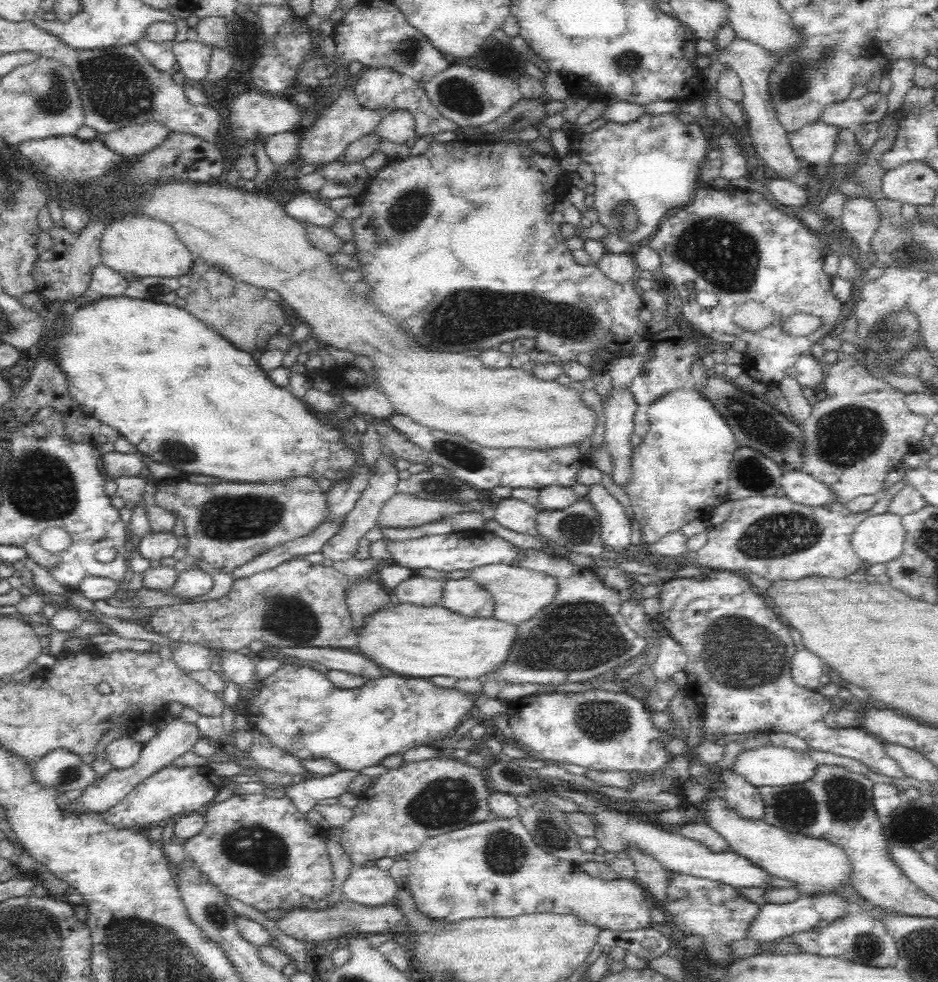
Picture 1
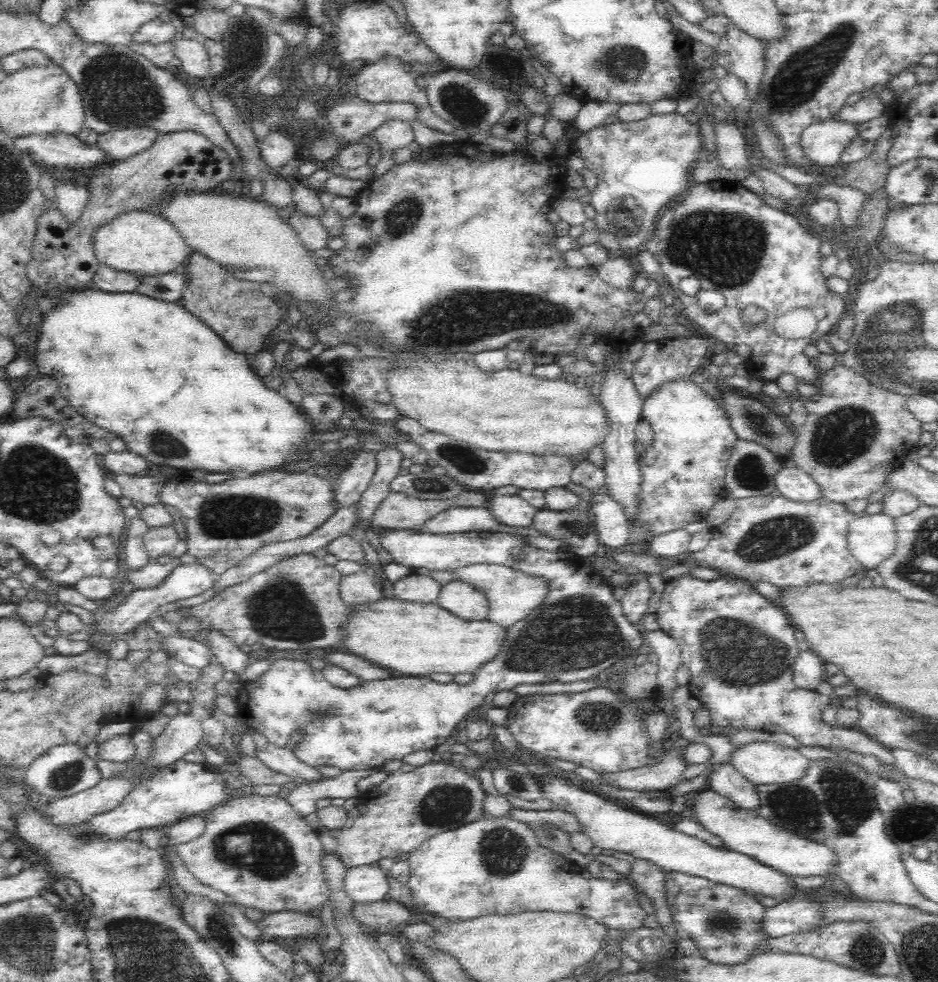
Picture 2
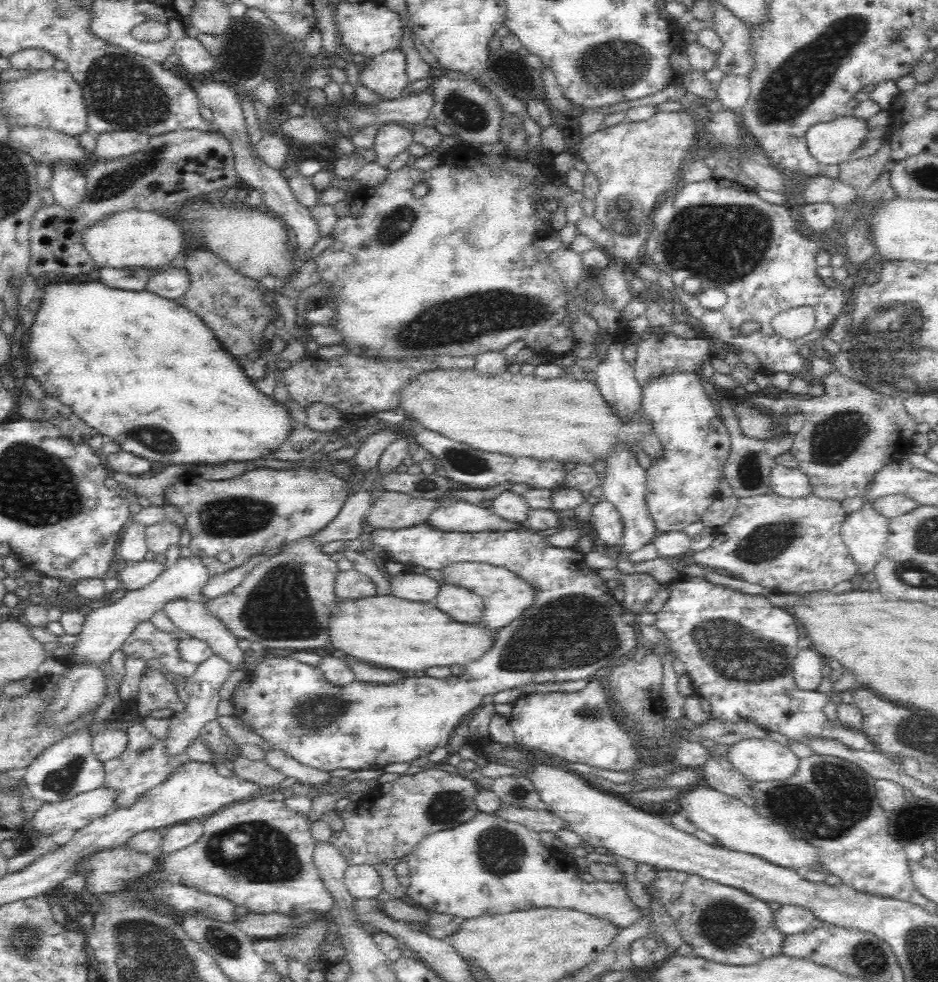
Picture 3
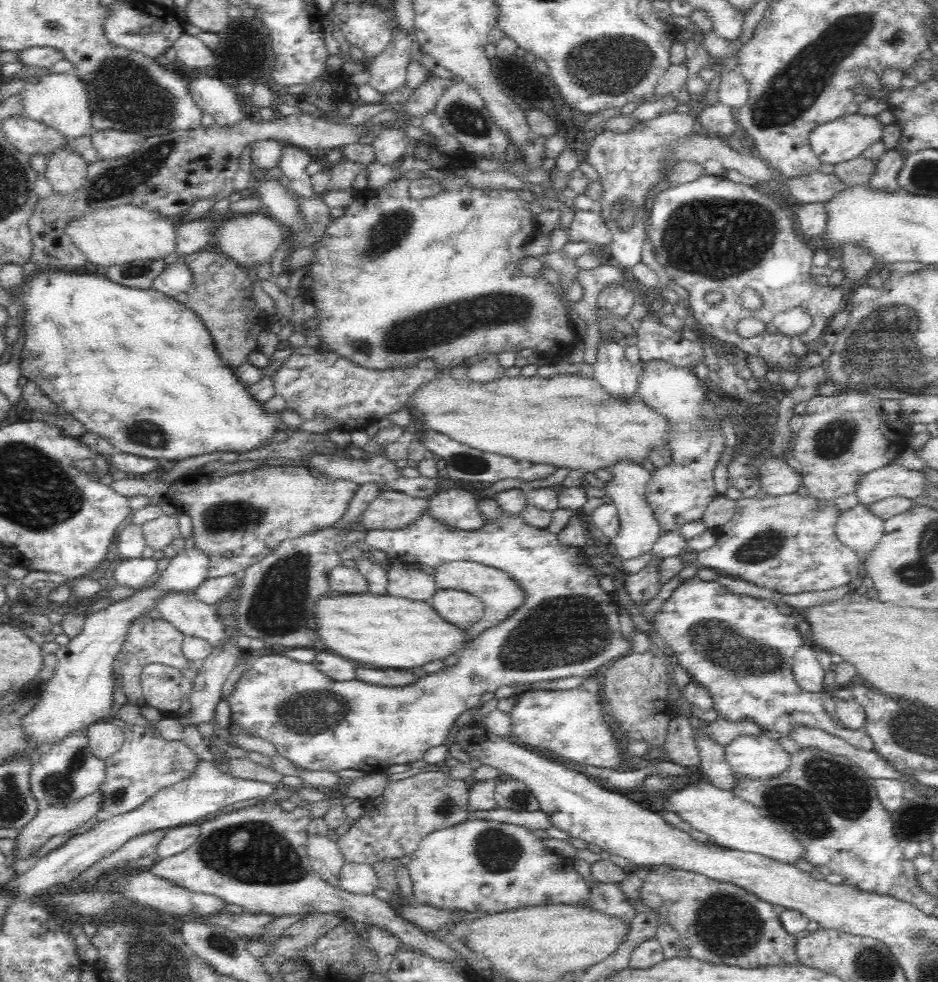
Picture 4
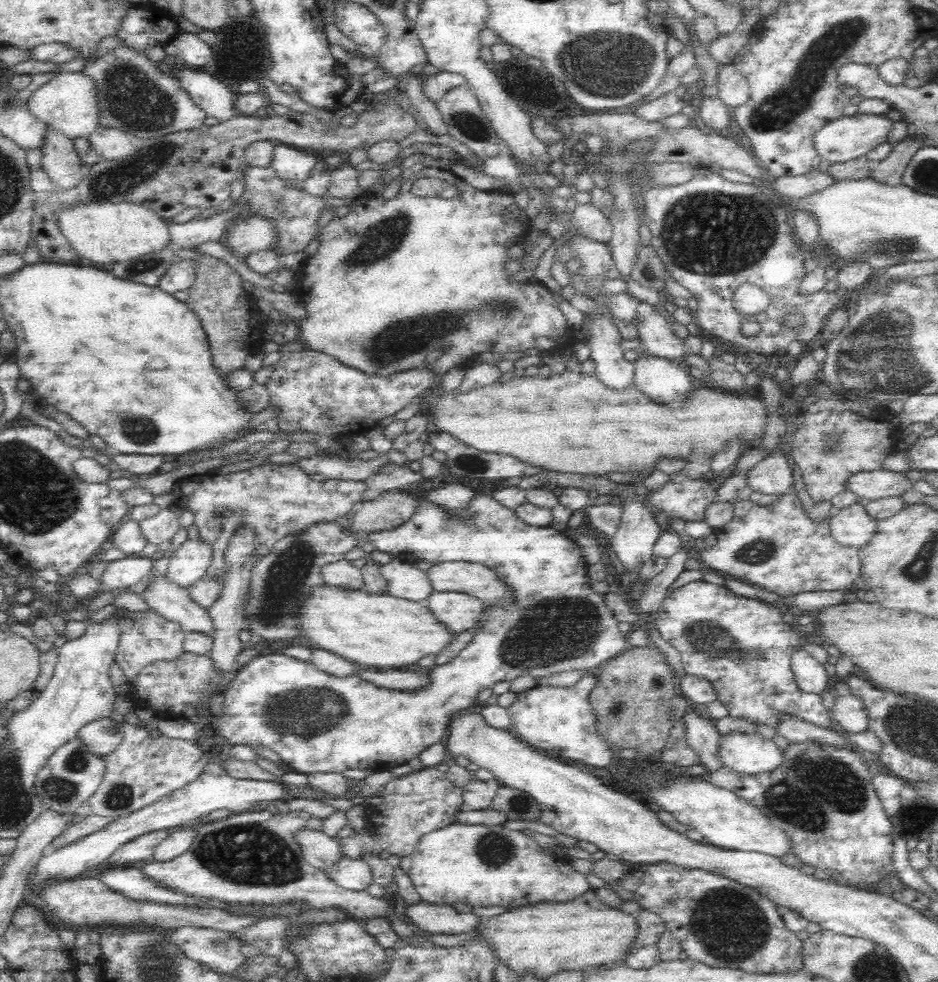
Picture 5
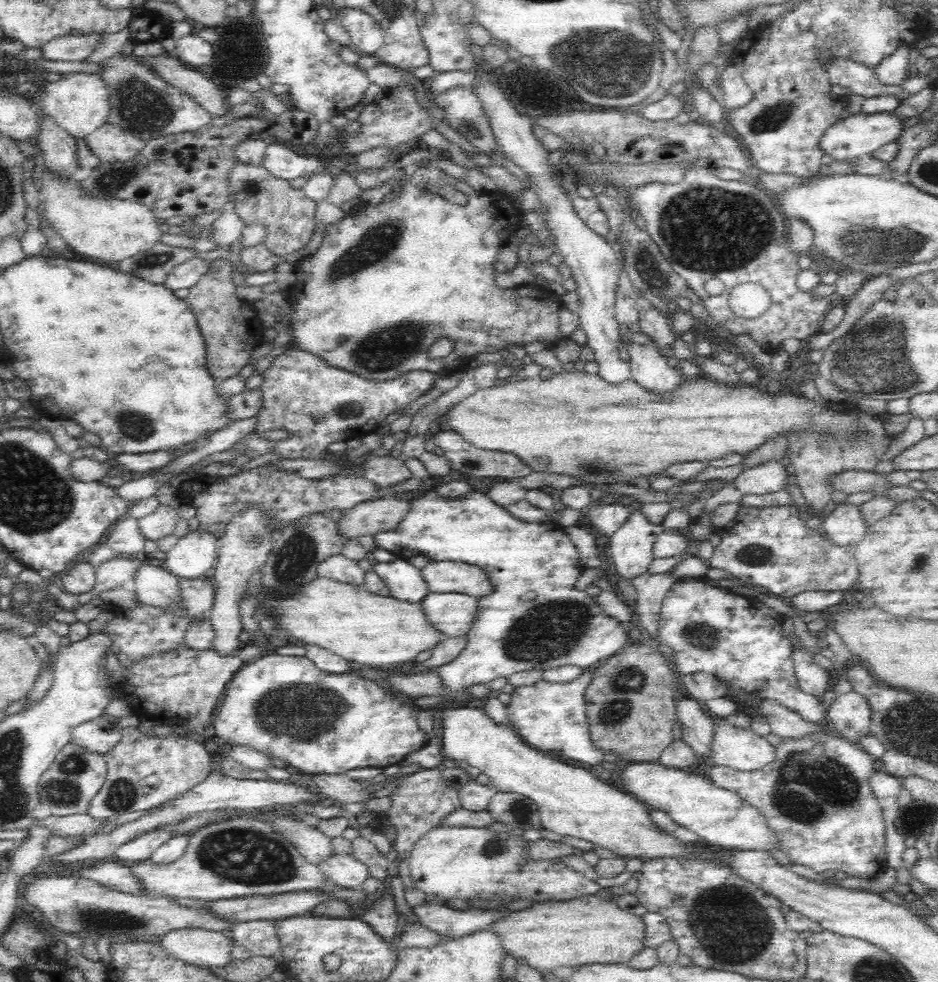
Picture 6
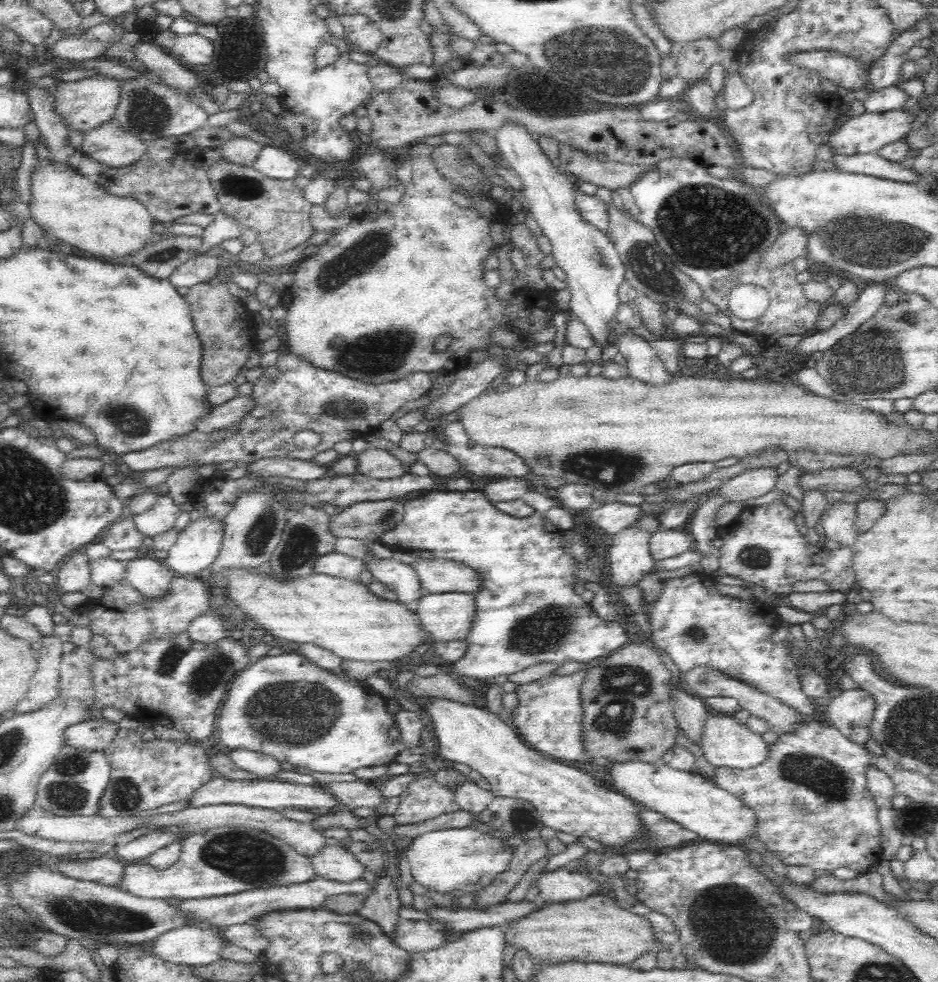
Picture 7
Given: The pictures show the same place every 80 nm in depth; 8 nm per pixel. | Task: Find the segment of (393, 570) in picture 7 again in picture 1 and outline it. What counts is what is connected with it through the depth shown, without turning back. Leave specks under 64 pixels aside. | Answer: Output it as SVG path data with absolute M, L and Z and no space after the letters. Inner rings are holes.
M416 573L408 580L402 580L392 592L396 594L398 602L410 603L416 606L440 605L444 580L420 576Z

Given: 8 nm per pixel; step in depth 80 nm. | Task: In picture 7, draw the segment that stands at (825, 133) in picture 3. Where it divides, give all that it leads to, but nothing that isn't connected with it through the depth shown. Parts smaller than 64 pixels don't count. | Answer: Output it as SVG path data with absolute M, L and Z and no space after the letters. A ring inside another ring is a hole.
M905 107L883 113L865 112L849 118L831 137L828 136L827 143L832 146L835 154L852 156L854 154L878 153L887 144L904 139L914 128L914 122L919 113L920 110L910 111Z

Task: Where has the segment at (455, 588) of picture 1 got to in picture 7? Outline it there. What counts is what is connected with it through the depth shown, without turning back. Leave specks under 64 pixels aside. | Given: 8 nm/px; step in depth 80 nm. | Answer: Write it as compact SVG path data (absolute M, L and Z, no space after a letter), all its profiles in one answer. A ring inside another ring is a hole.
M444 592L442 594L422 594L416 600L415 611L420 625L428 633L429 643L449 643L466 641L475 619L475 598L466 592Z

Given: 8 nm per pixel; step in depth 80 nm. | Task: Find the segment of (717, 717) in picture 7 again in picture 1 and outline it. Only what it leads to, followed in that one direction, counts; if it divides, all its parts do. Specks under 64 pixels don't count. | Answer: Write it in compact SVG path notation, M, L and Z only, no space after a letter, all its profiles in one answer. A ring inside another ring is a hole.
M776 740L767 746L742 751L733 765L733 770L756 788L762 786L800 785L811 778L810 776L814 774L816 768L817 765L814 760L806 752L791 750Z

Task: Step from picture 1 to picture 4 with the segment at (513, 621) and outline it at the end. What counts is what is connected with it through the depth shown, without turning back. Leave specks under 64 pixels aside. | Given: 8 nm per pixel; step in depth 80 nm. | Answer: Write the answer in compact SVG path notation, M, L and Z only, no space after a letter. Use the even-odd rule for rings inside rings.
M455 561L434 568L432 577L434 577L434 583L436 583L436 590L458 589L477 596L483 602L483 617L476 624L466 629L466 644L470 640L474 640L483 630L490 628L492 624L504 620L506 616L517 611L524 602L524 591L520 588L520 585L514 583L514 580L502 572L502 569L470 561Z

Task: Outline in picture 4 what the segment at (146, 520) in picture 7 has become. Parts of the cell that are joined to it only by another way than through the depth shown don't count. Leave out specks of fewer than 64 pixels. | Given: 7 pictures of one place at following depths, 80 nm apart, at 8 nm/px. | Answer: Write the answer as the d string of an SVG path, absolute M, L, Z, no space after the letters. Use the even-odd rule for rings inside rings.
M162 513L153 520L141 525L147 546L156 550L165 550L172 540L180 535L178 516Z

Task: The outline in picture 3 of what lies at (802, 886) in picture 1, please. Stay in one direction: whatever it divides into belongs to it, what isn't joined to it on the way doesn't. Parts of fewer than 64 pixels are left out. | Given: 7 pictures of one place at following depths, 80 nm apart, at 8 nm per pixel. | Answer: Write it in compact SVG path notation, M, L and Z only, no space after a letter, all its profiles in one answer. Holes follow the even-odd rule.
M701 781L698 785L686 788L686 792L676 796L680 813L697 829L714 837L715 844L736 852L755 855L780 867L805 872L807 867L818 863L818 854L805 840L793 837L781 825L760 815L752 805L746 805L725 793L708 787Z

